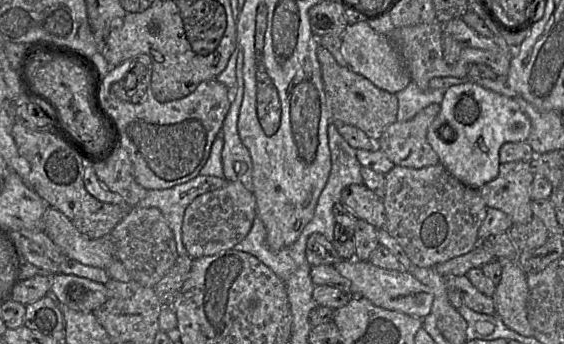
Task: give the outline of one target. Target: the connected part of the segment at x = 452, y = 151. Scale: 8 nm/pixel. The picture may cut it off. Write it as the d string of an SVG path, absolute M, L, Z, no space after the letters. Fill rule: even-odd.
M469 82L448 88L440 104L440 112L430 124L427 142L439 157L439 163L463 184L480 189L497 177L500 168L499 151L505 143L525 142L531 130L531 122L517 102L507 96L488 90L477 83ZM447 128L452 129L450 140Z

